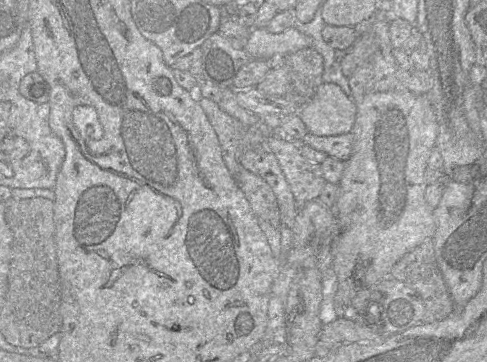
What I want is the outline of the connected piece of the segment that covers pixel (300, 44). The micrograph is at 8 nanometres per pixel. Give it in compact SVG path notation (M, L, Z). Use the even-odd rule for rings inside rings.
M294 27L277 34L270 33L266 28L253 28L244 50L251 59L268 59L277 54L288 55L311 46L312 38Z

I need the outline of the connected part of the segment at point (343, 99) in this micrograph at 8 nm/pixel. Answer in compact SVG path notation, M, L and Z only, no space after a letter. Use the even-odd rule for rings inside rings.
M322 83L299 113L308 132L317 136L350 133L356 114L357 104L334 83Z

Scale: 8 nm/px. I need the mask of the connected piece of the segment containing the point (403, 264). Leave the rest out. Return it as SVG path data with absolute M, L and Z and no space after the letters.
M433 238L425 240L419 246L406 253L393 266L390 277L410 286L421 296L425 305L421 323L444 320L455 311L454 301L436 261Z

